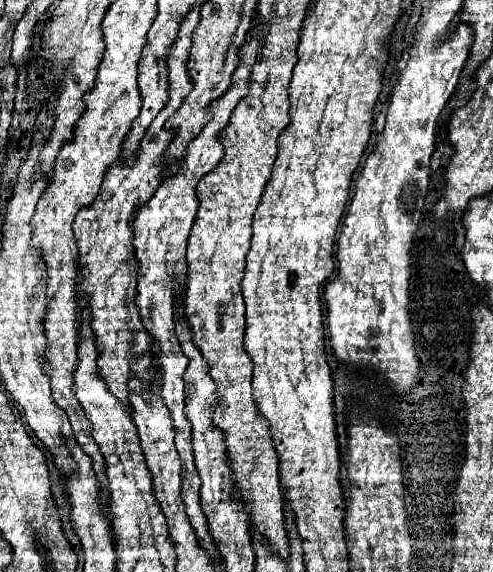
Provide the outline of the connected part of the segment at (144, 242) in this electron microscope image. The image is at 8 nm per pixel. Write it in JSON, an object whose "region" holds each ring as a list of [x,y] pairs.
{"region":[[[257,20],[251,22],[251,30],[247,32],[247,38],[243,42],[243,46],[239,48],[239,66],[233,74],[233,82],[227,88],[227,92],[211,102],[211,108],[207,108],[207,112],[211,112],[211,120],[205,124],[205,128],[201,130],[201,134],[191,140],[187,144],[187,156],[183,156],[177,162],[177,172],[169,174],[163,184],[159,184],[157,192],[139,208],[133,228],[135,228],[135,238],[133,238],[133,246],[135,246],[135,256],[141,264],[139,268],[139,286],[137,286],[137,306],[141,308],[141,320],[143,326],[147,328],[147,332],[151,334],[153,340],[157,340],[161,344],[161,360],[159,366],[163,368],[163,382],[161,382],[161,396],[171,412],[171,420],[173,426],[177,428],[177,436],[175,436],[175,444],[177,444],[177,452],[181,456],[183,462],[183,502],[185,502],[185,512],[191,518],[191,524],[201,540],[201,546],[205,548],[215,548],[213,546],[213,538],[209,536],[207,530],[207,520],[201,512],[201,504],[199,504],[199,486],[201,480],[197,476],[195,470],[195,460],[193,460],[193,448],[191,448],[191,424],[183,412],[185,406],[185,390],[183,390],[183,372],[187,368],[187,356],[181,354],[181,342],[175,334],[175,300],[173,300],[173,280],[185,276],[187,272],[187,262],[185,262],[185,248],[187,248],[187,236],[189,230],[193,226],[195,214],[197,214],[197,182],[201,180],[203,174],[211,172],[217,162],[223,156],[223,144],[219,142],[219,132],[227,126],[237,102],[247,96],[249,90],[249,76],[253,70],[253,60],[257,58],[257,50],[261,44],[261,24],[257,24]]]}

